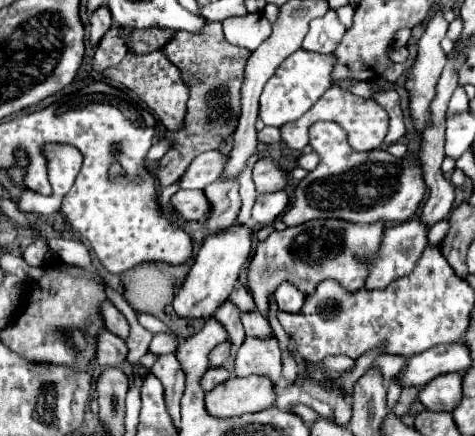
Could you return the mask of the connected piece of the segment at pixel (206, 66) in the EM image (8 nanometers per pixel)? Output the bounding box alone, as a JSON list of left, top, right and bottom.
[155,21,251,193]

